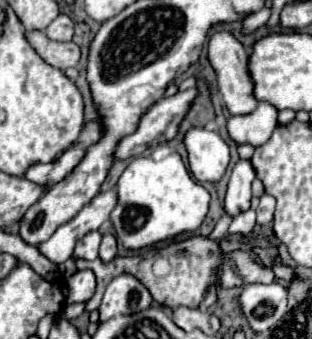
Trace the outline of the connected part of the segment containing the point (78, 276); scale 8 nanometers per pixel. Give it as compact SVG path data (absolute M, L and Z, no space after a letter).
M77 271L63 283L63 293L67 303L83 303L89 301L95 293L95 275L93 271Z

